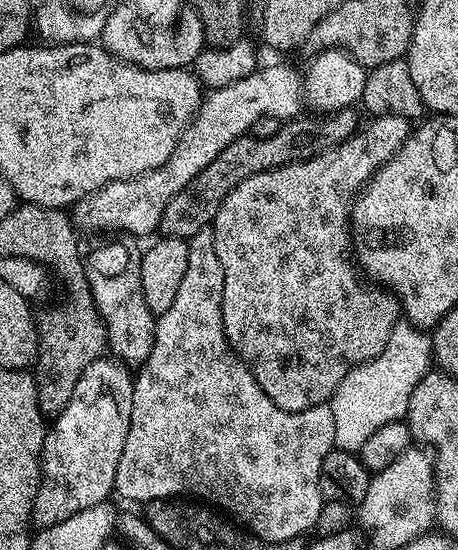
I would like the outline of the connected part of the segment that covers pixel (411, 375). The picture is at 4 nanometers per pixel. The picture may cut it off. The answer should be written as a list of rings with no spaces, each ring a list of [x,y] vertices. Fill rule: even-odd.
[[[399,322],[392,330],[392,338],[376,358],[358,364],[346,375],[344,382],[336,386],[334,397],[328,403],[332,410],[332,423],[336,426],[335,449],[361,453],[364,442],[388,422],[402,420],[412,398],[412,390],[431,371],[434,351],[430,332],[409,322]]]

